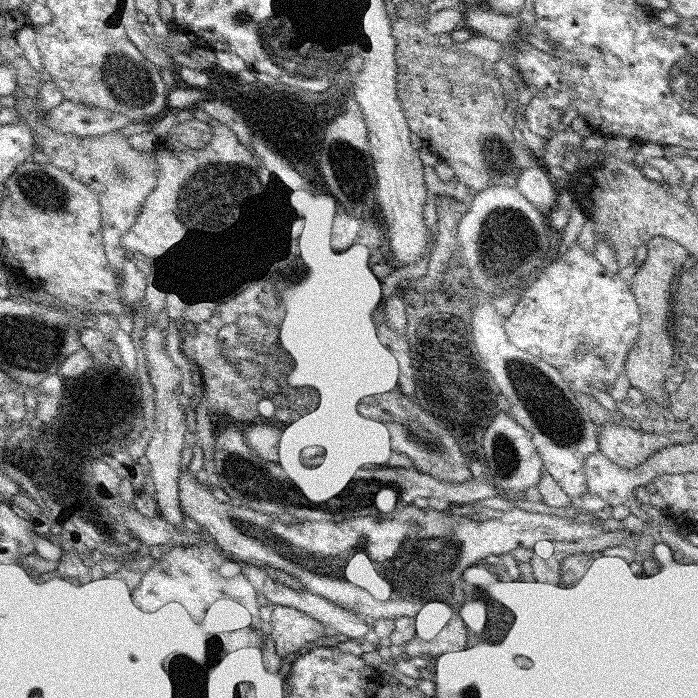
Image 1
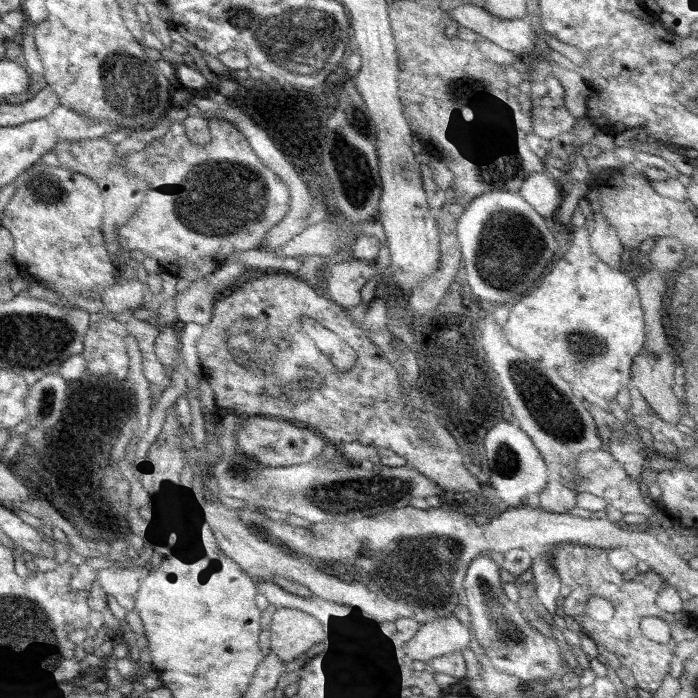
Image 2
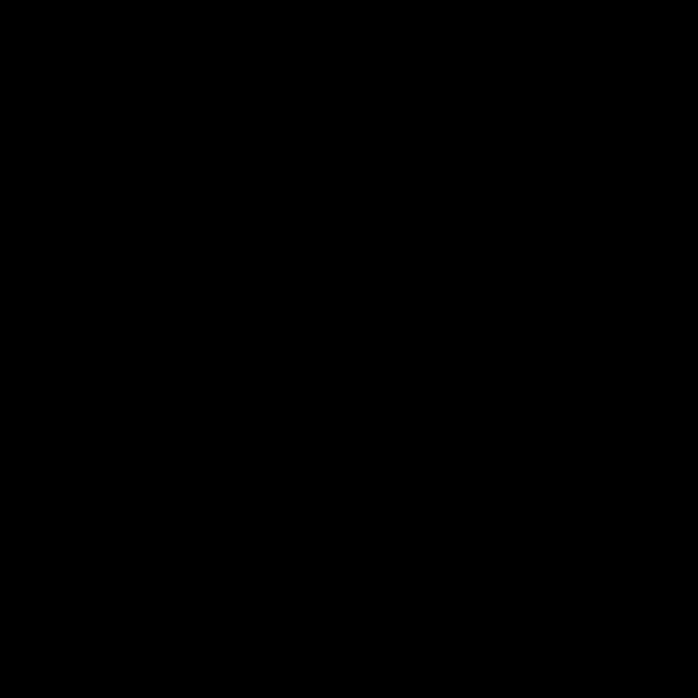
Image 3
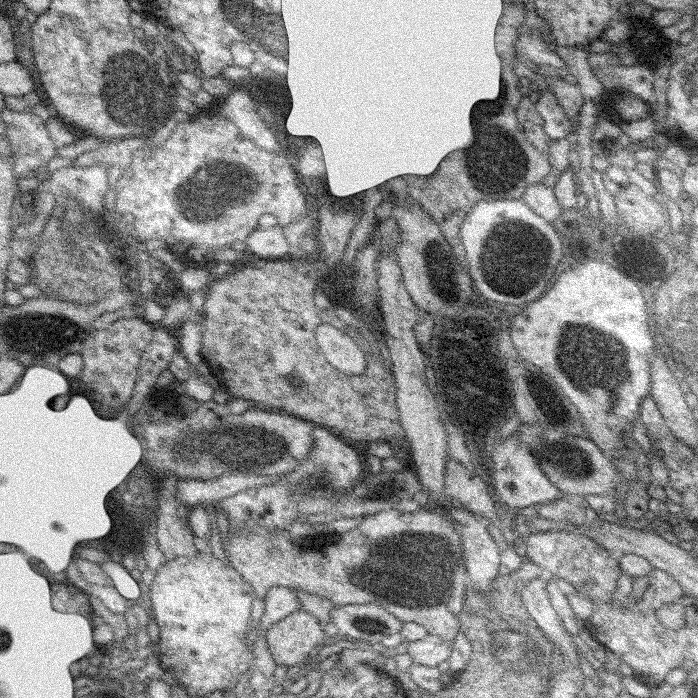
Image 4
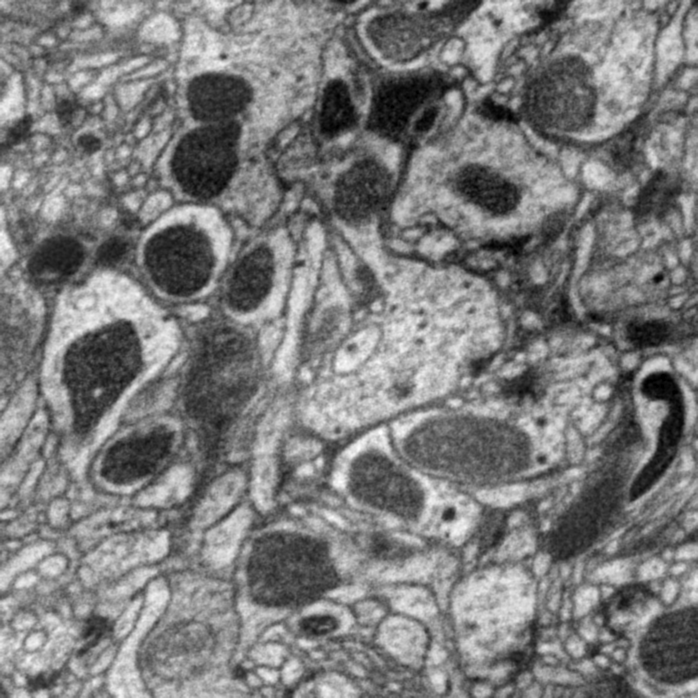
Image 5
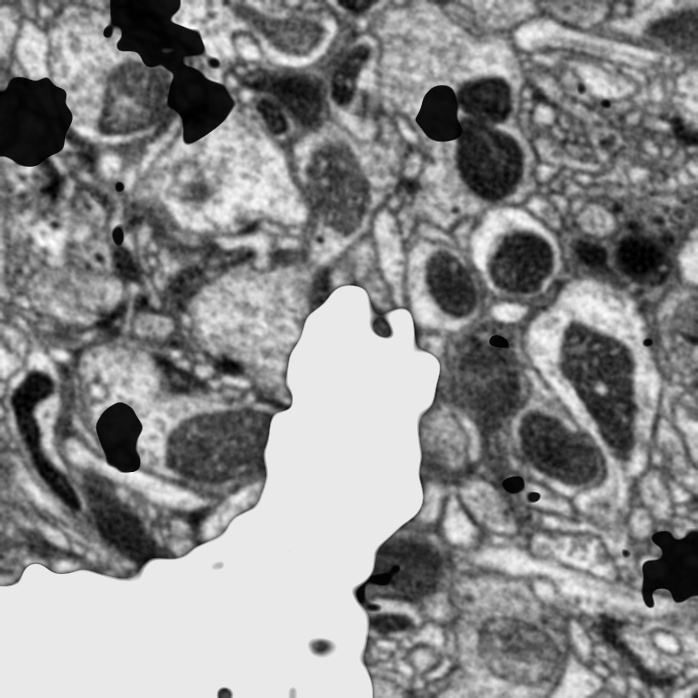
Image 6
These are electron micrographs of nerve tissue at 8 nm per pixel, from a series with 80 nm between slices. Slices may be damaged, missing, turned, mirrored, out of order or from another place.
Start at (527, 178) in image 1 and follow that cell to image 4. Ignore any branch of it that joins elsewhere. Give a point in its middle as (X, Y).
(541, 200)

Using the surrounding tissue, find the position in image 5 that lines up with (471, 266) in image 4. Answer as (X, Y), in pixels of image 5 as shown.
(226, 266)

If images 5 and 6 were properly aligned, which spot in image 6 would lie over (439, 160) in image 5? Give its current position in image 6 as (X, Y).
(258, 160)

